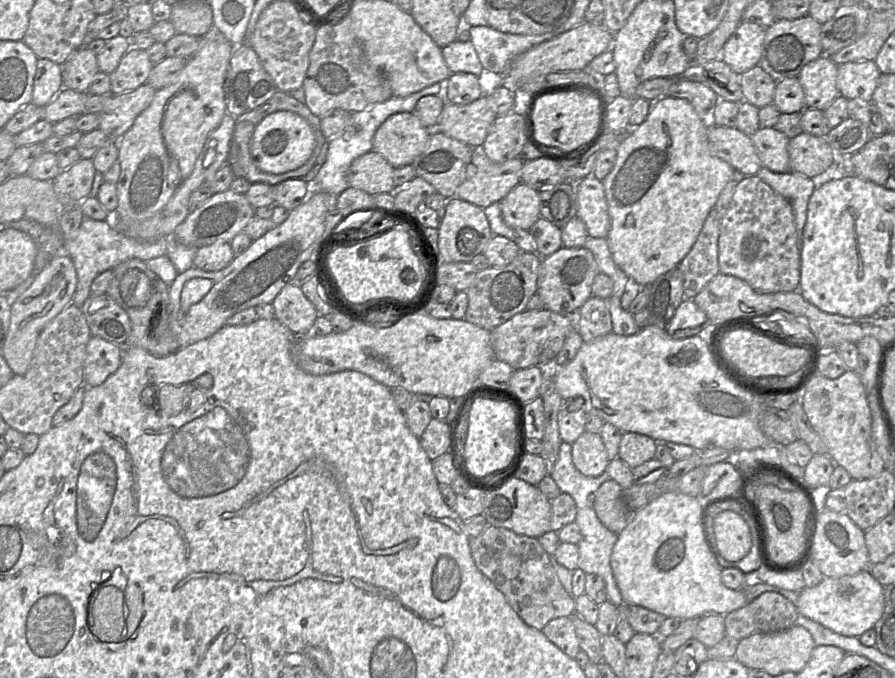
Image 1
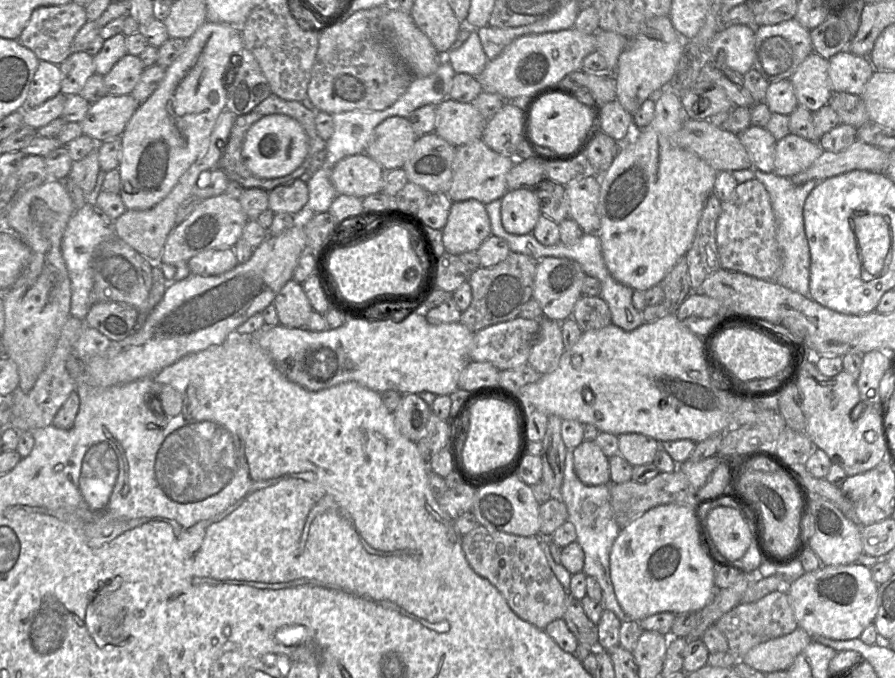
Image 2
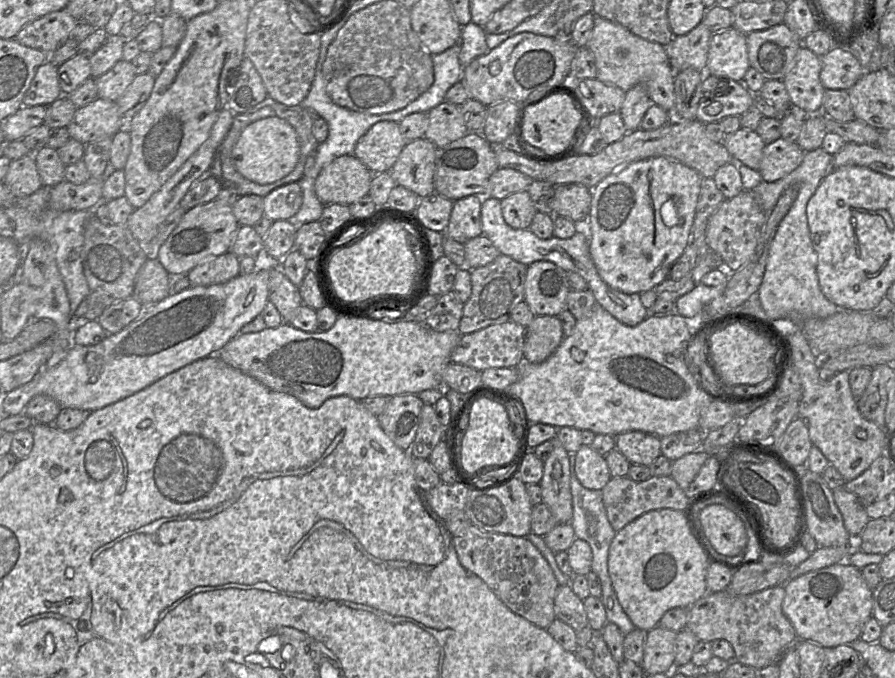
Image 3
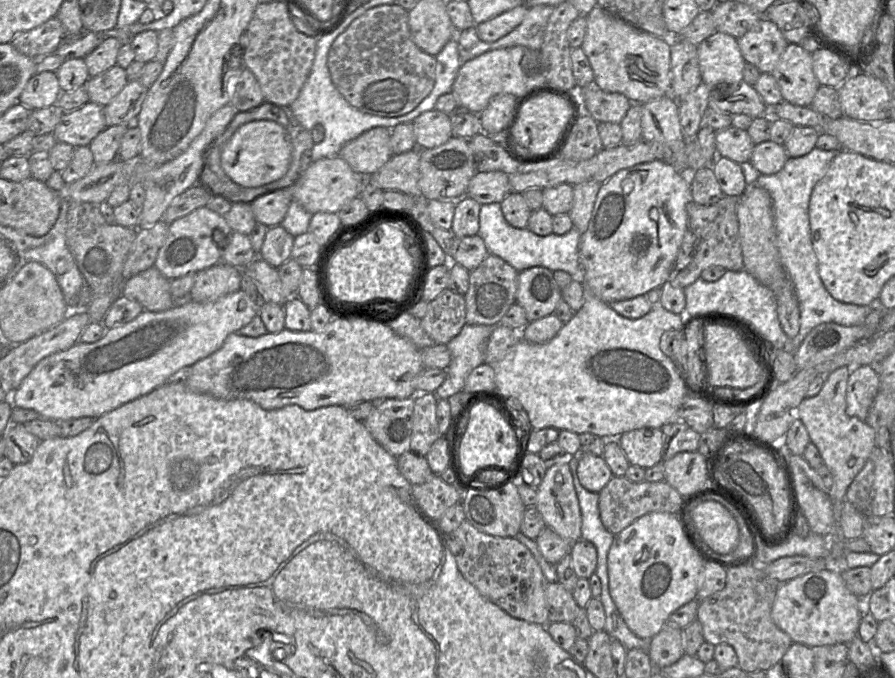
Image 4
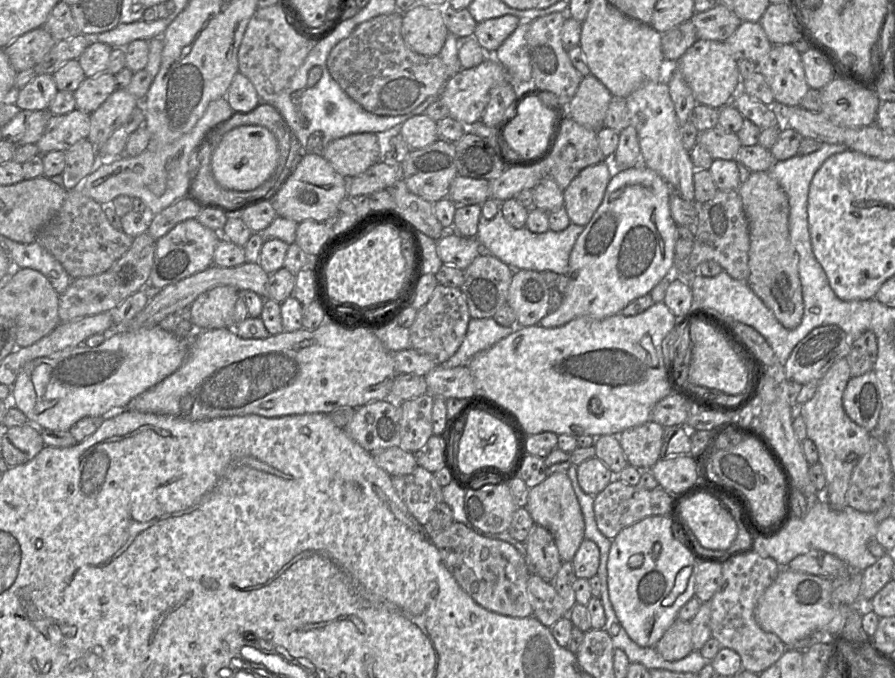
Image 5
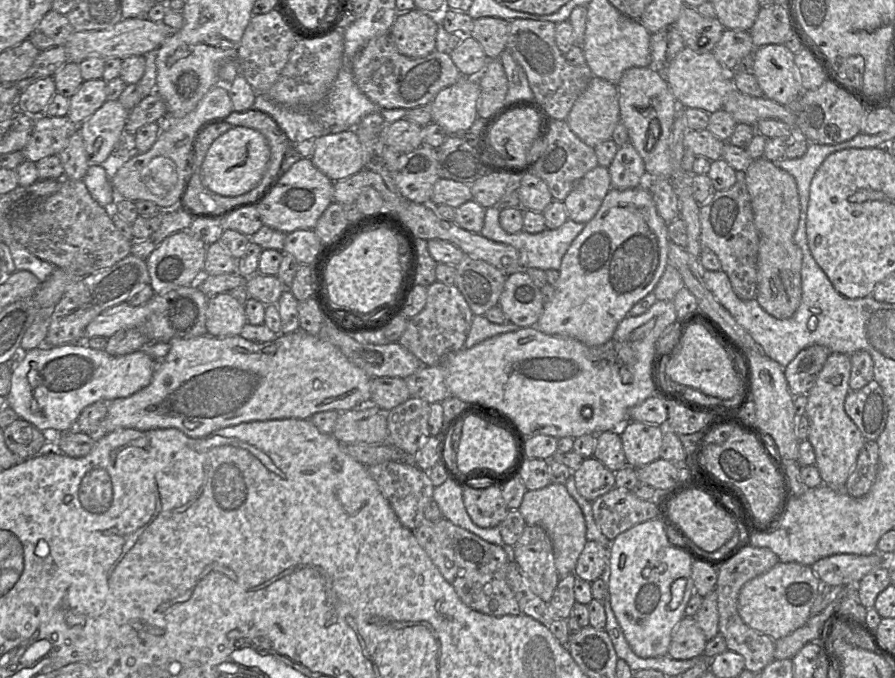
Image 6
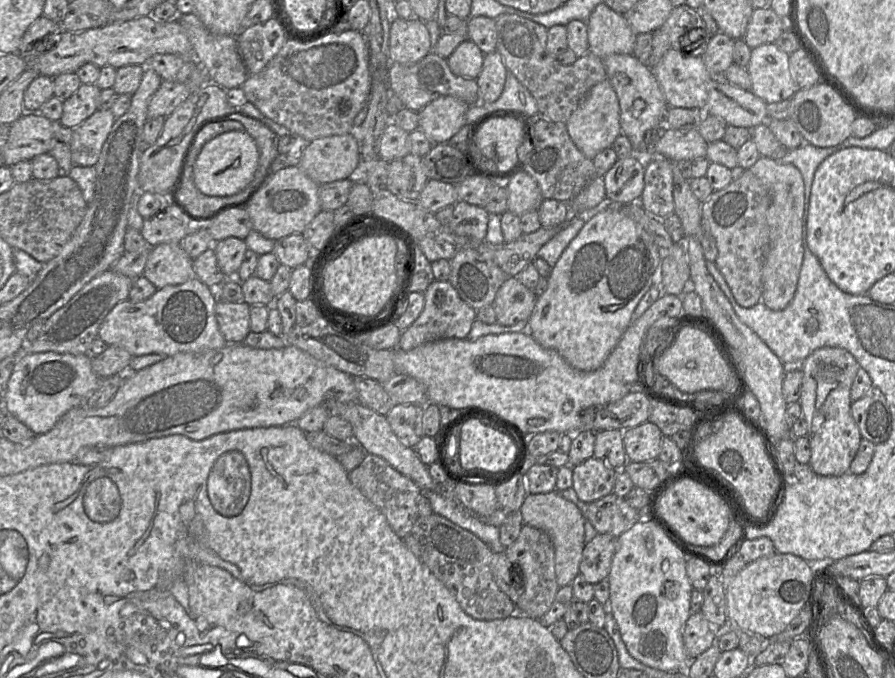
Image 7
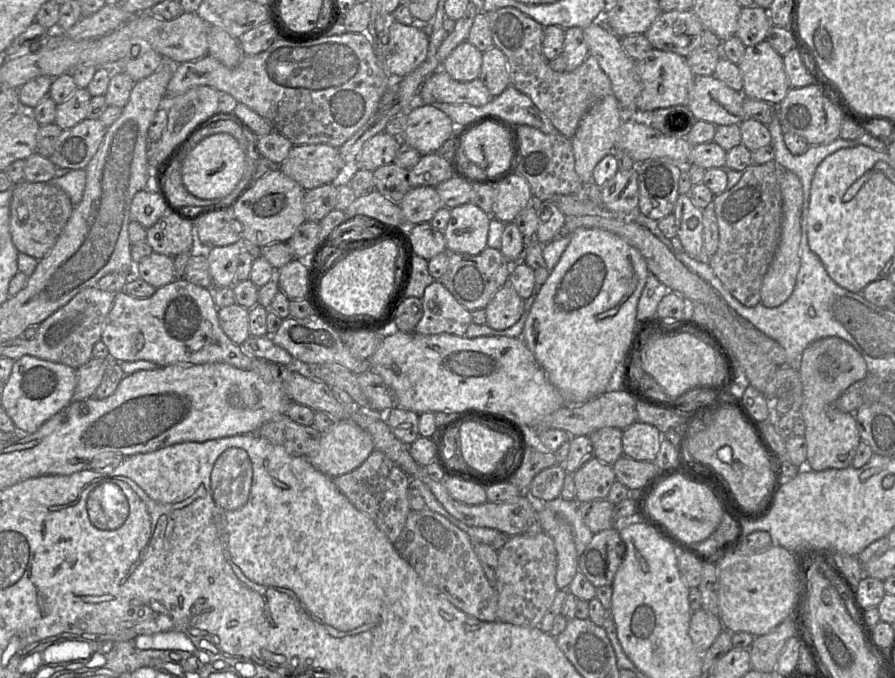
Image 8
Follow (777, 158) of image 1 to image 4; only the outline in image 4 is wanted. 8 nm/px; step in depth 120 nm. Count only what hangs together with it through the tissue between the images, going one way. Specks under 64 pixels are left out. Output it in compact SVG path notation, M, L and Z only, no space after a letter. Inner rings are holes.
M731 126L716 131L715 144L718 156L738 164L749 162L754 148L754 143L746 130Z

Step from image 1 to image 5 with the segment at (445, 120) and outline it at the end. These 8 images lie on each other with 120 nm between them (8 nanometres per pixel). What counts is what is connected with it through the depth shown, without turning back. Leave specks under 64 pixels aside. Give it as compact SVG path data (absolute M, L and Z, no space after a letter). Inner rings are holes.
M422 113L401 124L400 134L410 150L426 147L438 140L436 122Z

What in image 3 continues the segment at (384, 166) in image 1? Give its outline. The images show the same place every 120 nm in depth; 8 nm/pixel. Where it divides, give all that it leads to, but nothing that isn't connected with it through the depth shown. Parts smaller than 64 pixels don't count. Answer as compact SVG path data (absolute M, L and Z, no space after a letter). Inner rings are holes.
M343 155L323 167L315 181L315 193L324 204L351 205L368 195L373 173L354 155Z

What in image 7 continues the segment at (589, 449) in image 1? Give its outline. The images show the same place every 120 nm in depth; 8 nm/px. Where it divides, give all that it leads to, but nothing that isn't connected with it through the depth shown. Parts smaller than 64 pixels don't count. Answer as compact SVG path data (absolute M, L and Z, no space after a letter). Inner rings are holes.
M595 457L572 467L573 489L585 503L591 503L613 492L617 470Z

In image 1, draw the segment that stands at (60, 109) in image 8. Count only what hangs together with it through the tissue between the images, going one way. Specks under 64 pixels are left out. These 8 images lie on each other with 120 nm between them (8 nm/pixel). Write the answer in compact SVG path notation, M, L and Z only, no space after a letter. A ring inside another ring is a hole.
M131 47L117 68L109 74L111 93L118 95L130 92L147 83L152 67L146 50Z

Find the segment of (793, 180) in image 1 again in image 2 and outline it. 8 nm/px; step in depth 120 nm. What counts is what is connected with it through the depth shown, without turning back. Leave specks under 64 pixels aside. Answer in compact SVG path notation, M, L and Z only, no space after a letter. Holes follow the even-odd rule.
M754 169L754 177L766 188L772 209L776 219L776 239L781 253L782 265L775 278L775 282L805 297L810 297L810 250L804 230L804 204L819 181L810 180L797 186L790 178L776 175L775 173L764 173Z

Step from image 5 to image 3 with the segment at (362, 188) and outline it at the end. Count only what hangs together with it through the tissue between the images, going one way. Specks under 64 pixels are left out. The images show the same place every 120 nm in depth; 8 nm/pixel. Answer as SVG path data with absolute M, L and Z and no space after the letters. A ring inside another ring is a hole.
M425 138L407 142L389 171L396 185L401 185L420 198L433 192L437 147Z

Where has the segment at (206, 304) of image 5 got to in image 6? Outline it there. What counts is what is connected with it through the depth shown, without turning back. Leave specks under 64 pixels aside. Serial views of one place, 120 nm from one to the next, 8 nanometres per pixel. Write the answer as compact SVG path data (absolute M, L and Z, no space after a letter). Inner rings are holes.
M220 293L208 299L206 333L222 338L239 335L247 323L245 307L229 293Z

